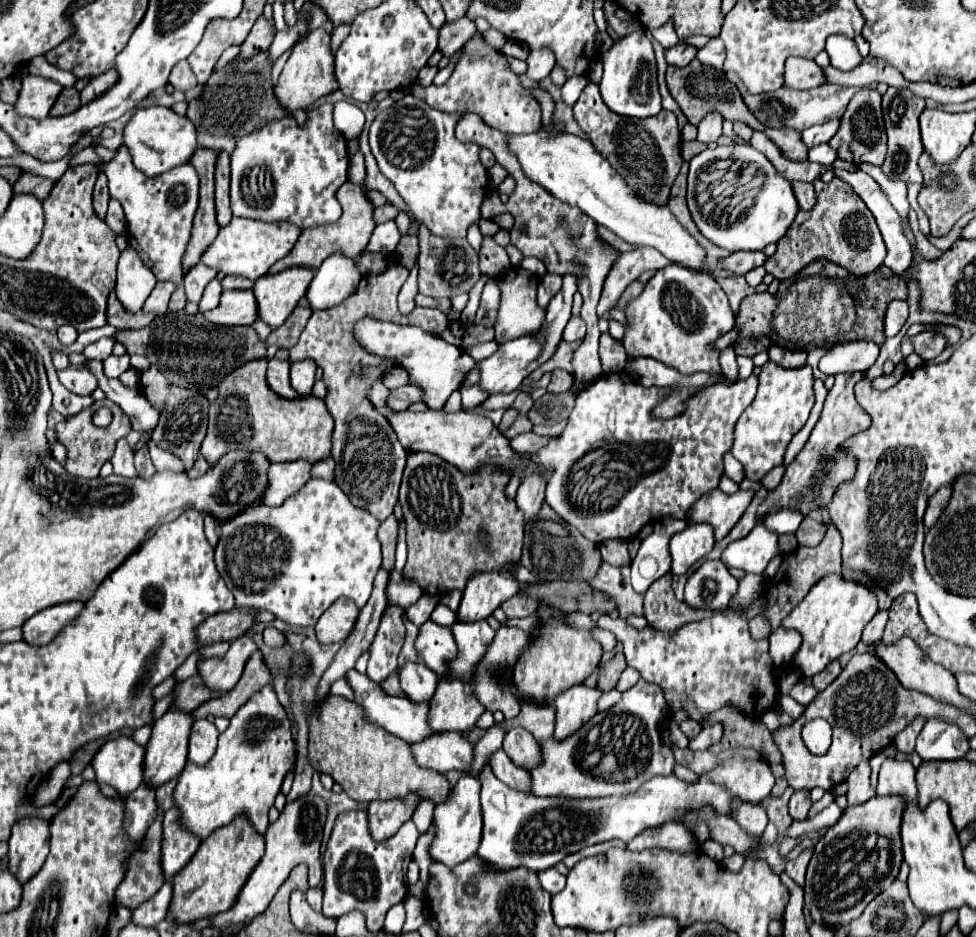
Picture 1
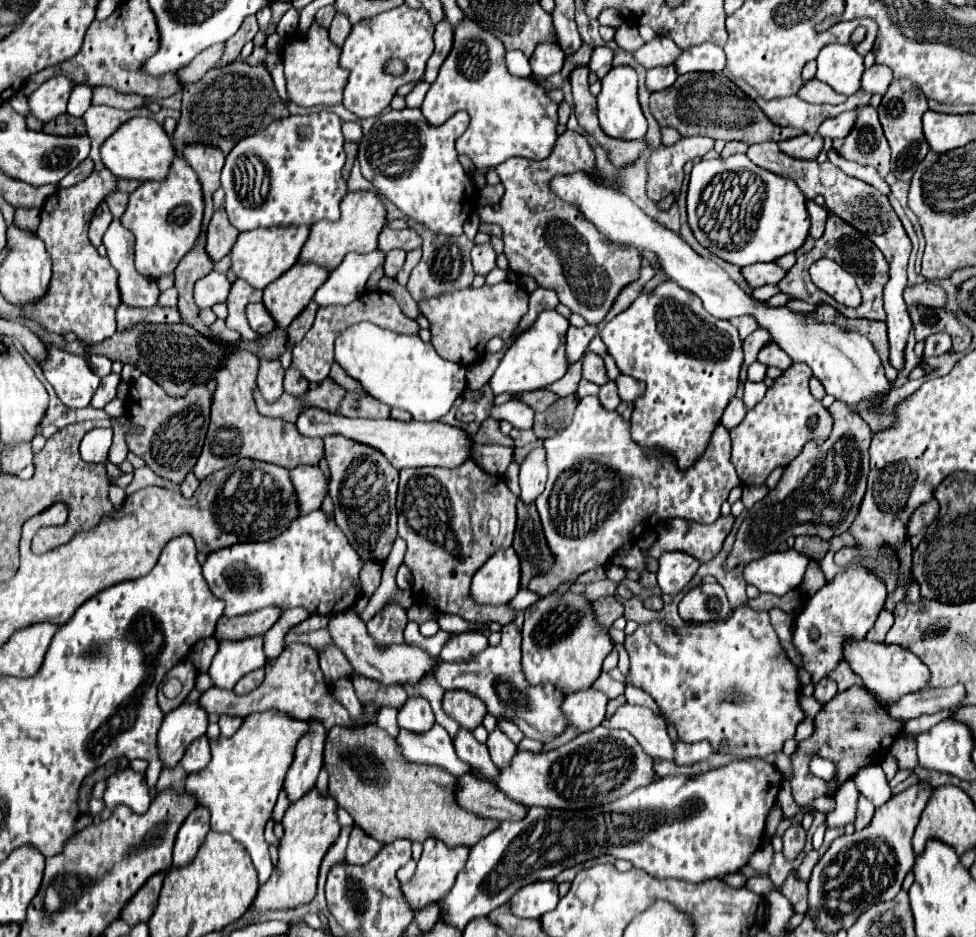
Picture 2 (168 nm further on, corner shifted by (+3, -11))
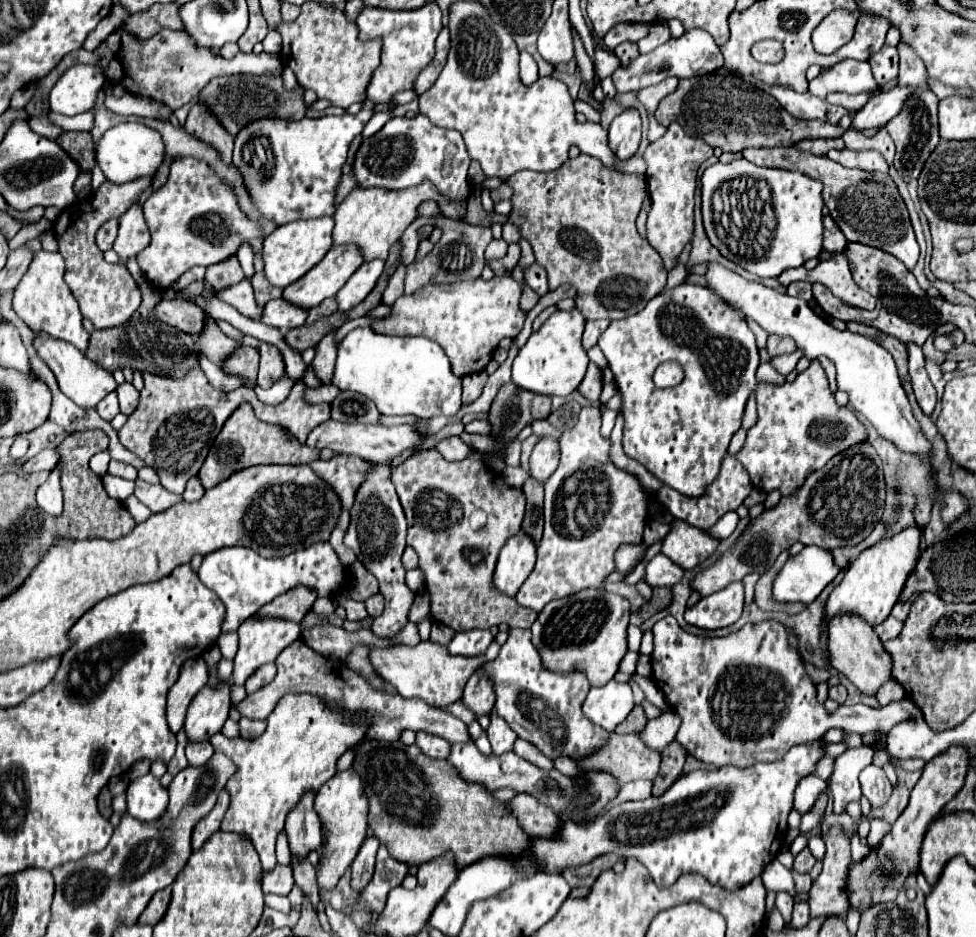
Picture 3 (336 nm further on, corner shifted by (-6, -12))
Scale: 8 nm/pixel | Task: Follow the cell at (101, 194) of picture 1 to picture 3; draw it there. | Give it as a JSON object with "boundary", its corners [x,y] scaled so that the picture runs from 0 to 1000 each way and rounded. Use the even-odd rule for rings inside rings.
{"boundary":[[[112,234],[110,238],[106,238],[99,247],[99,264],[103,268],[110,268],[116,264],[116,257],[120,253],[120,234]]]}

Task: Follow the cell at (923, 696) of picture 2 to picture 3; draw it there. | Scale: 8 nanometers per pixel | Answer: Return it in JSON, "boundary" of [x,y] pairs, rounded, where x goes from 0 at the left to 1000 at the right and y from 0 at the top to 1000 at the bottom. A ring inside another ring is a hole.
{"boundary":[[[681,658],[671,665],[669,678],[671,678],[671,695],[667,699],[669,727],[681,740],[685,755],[694,759],[700,767],[692,789],[700,795],[704,804],[726,816],[767,819],[778,812],[796,812],[813,795],[833,793],[841,789],[849,778],[862,778],[878,784],[890,780],[911,782],[919,772],[944,763],[942,755],[929,744],[901,757],[878,750],[872,755],[862,752],[856,761],[847,761],[843,750],[837,748],[837,731],[827,720],[819,695],[808,686],[804,669],[796,663],[763,667],[761,671],[745,680],[724,682],[702,676],[690,658]]]}

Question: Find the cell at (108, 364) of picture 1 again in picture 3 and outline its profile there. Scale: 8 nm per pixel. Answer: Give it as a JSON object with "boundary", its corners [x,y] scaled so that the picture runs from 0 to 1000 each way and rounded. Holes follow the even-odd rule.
{"boundary":[[[112,419],[112,424],[108,424],[99,434],[99,441],[103,443],[103,447],[114,449],[120,441],[122,441],[122,430],[120,430],[120,419]]]}

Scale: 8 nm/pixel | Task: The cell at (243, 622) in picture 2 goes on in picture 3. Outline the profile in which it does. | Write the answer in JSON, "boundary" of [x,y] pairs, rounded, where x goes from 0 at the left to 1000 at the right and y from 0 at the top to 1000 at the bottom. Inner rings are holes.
{"boundary":[[[302,626],[300,631],[294,631],[292,635],[286,635],[284,639],[280,639],[272,648],[267,648],[263,658],[274,656],[274,658],[288,658],[294,663],[308,665],[308,661],[319,652],[323,639],[325,639],[325,633],[321,629]]]}

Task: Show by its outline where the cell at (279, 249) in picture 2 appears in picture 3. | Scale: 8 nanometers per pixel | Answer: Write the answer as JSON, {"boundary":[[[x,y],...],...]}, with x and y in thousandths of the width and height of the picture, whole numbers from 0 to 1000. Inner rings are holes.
{"boundary":[[[329,232],[329,234],[306,234],[294,240],[288,240],[284,247],[272,253],[269,264],[269,279],[272,279],[272,293],[282,304],[292,308],[300,300],[308,298],[317,287],[321,287],[333,270],[341,264],[339,247],[341,247],[341,232]]]}

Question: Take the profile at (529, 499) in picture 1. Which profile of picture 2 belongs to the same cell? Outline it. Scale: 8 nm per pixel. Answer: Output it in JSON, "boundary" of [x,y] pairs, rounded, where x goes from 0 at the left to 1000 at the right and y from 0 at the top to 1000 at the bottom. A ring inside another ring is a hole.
{"boundary":[[[547,478],[533,495],[533,534],[537,538],[549,536],[549,531],[557,525],[559,506],[557,478]]]}

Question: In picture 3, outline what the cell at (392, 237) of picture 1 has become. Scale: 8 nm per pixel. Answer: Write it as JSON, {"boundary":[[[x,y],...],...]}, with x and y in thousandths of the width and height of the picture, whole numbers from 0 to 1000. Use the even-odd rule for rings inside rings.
{"boundary":[[[382,276],[372,281],[362,293],[360,298],[353,302],[353,306],[345,313],[345,323],[347,323],[347,332],[358,332],[364,326],[368,326],[384,306],[388,293],[392,291],[392,283],[394,279],[390,276]]]}

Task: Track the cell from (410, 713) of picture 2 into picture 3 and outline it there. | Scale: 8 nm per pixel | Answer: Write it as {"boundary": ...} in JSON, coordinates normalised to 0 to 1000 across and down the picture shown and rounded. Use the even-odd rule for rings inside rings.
{"boundary":[[[433,780],[427,782],[427,797],[431,797],[431,801],[435,801],[435,806],[440,806],[444,810],[458,810],[460,801],[462,801],[460,791],[440,784],[440,782],[433,782]]]}

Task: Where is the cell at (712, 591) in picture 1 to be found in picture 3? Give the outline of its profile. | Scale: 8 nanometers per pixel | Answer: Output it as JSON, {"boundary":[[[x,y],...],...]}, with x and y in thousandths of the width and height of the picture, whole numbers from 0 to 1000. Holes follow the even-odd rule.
{"boundary":[[[749,622],[741,631],[718,639],[702,652],[702,663],[718,671],[739,671],[753,665],[761,652],[761,622]]]}

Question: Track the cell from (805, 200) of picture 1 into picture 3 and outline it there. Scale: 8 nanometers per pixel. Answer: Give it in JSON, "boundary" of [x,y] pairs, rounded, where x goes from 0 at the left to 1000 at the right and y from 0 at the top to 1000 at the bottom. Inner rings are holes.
{"boundary":[[[849,229],[843,232],[843,253],[845,253],[845,257],[843,257],[845,268],[851,268],[851,270],[864,270],[866,268],[868,255]]]}

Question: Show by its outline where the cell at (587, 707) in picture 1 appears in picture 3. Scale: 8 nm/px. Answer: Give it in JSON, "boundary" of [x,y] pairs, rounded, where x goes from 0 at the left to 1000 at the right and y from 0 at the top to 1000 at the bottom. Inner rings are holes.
{"boundary":[[[624,727],[618,733],[606,733],[597,750],[597,761],[610,774],[630,780],[630,776],[647,761],[649,755],[651,748],[644,729]]]}

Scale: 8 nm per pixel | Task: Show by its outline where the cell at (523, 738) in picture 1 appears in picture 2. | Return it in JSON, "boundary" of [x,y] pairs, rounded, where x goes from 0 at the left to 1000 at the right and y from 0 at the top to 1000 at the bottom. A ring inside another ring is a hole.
{"boundary":[[[510,777],[500,785],[500,792],[498,792],[500,800],[502,800],[502,807],[506,811],[506,815],[510,820],[514,818],[520,818],[520,813],[525,813],[525,809],[529,807],[531,803],[531,796],[518,788],[518,783],[514,783]]]}

